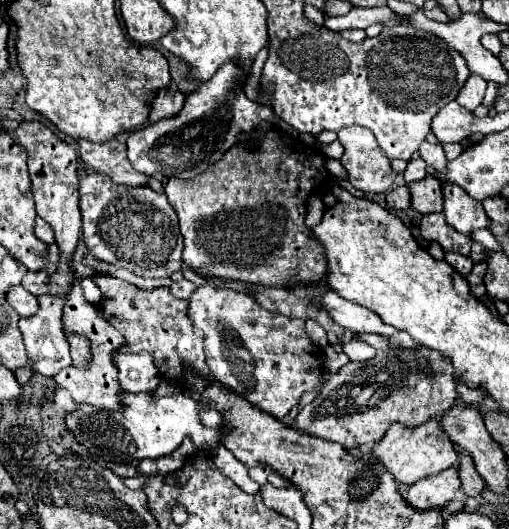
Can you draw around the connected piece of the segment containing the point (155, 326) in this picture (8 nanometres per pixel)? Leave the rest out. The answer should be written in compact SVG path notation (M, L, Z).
M94 274L92 282L100 288L102 300L98 304L100 314L124 336L124 348L116 348L116 352L150 352L154 358L154 366L158 368L164 380L184 382L184 366L194 368L200 376L208 378L208 364L204 356L204 332L188 320L188 300L174 298L168 292L168 286L144 290L120 278L108 274Z

